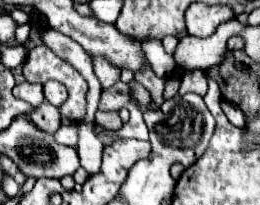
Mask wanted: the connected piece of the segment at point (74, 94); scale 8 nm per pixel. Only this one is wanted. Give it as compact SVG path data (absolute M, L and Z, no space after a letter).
M40 44L30 52L24 62L24 76L28 82L40 84L48 80L62 82L68 88L68 100L60 106L60 114L78 122L84 120L88 84L72 64L58 58L48 46Z

